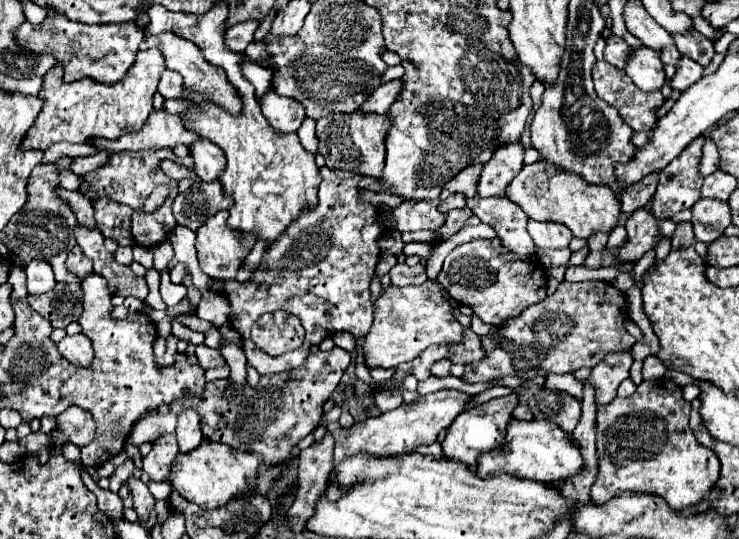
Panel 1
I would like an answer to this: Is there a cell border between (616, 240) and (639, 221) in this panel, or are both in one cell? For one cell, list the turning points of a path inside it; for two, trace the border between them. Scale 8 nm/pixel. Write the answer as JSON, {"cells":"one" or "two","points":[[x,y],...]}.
{"cells":"two","points":[[616,250],[620,249],[626,243],[626,240],[628,240],[628,231],[626,230],[626,222],[628,221],[628,215]]}

